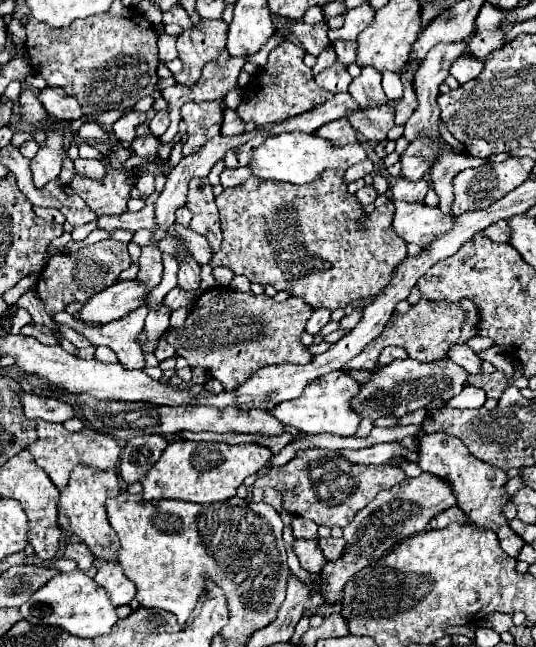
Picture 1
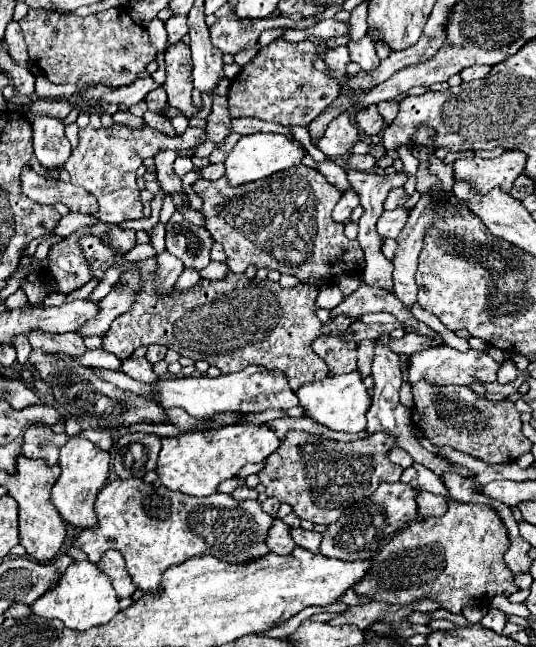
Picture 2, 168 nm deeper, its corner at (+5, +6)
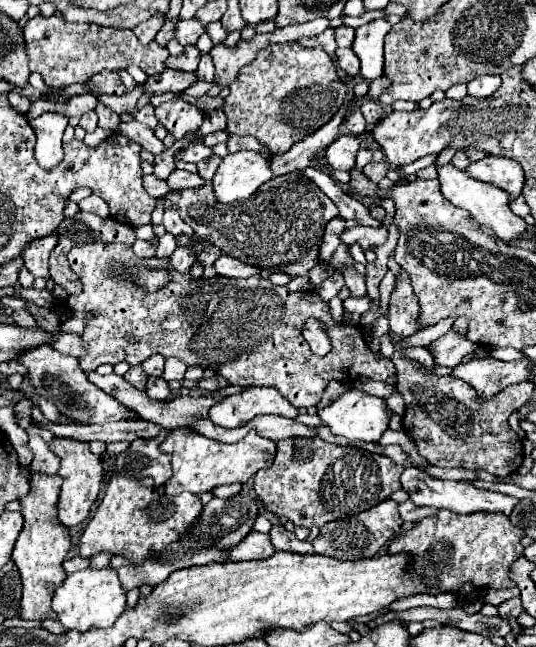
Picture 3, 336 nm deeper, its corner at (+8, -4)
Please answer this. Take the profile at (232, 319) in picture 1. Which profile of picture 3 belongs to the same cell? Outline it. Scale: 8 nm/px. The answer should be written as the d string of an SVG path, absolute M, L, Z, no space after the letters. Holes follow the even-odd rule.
M88 244L88 246L76 246L70 250L68 260L72 262L72 270L82 278L84 292L78 296L68 296L64 304L72 312L88 312L92 314L92 320L84 328L84 350L86 354L80 356L80 368L84 372L96 370L100 364L115 364L128 362L130 366L140 365L152 354L162 354L164 358L176 356L188 366L202 366L202 368L214 368L220 376L228 378L234 386L272 386L284 394L284 398L290 400L292 406L296 408L310 408L316 406L322 398L324 388L328 386L330 380L338 382L352 382L358 376L366 376L372 380L386 382L390 376L394 376L394 366L392 360L384 358L382 354L372 354L368 350L366 336L360 326L352 324L338 324L332 314L328 304L318 296L318 292L290 292L286 286L276 286L268 278L262 276L252 276L246 280L234 280L234 278L224 278L224 276L214 276L214 278L192 278L190 274L180 274L176 270L172 272L172 282L154 294L148 294L140 288L136 288L132 282L120 276L108 274L114 264L128 264L128 266L154 266L154 268L172 268L170 258L138 258L132 252L132 246L124 244ZM308 316L314 318L326 318L326 328L328 336L332 338L332 352L324 358L316 358L308 346L308 342L302 336L302 326ZM126 334L134 334L136 342L126 342Z

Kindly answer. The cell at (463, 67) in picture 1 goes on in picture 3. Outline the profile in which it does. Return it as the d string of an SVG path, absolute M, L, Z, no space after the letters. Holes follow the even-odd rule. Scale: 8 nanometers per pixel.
M476 76L470 84L468 84L468 94L470 96L478 96L478 98L482 98L482 96L492 96L498 88L500 88L500 84L502 84L502 78L500 76Z

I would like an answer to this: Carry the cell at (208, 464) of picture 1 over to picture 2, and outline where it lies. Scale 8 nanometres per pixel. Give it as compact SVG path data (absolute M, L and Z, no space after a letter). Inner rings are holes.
M237 424L223 428L209 428L199 432L187 432L179 438L161 438L161 452L157 458L157 486L179 490L191 496L209 496L217 492L217 486L233 478L245 464L261 462L279 448L277 434L267 426Z

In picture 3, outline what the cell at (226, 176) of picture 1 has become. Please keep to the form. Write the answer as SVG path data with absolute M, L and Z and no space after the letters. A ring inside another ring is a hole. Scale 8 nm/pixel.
M174 170L168 178L166 178L168 186L172 190L180 190L180 188L198 188L198 186L204 186L204 180L192 172L186 172L186 170Z

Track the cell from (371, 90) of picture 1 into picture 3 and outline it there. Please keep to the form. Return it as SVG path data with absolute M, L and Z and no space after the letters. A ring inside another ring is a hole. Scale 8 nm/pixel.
M372 20L356 30L354 38L354 52L360 58L360 74L366 80L376 80L382 76L384 66L384 36L392 28L386 20Z

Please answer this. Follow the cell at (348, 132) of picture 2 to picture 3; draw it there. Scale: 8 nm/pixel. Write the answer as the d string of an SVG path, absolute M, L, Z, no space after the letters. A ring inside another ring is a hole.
M340 136L326 148L326 158L336 170L350 172L356 164L356 152L360 148L360 140L356 136Z

